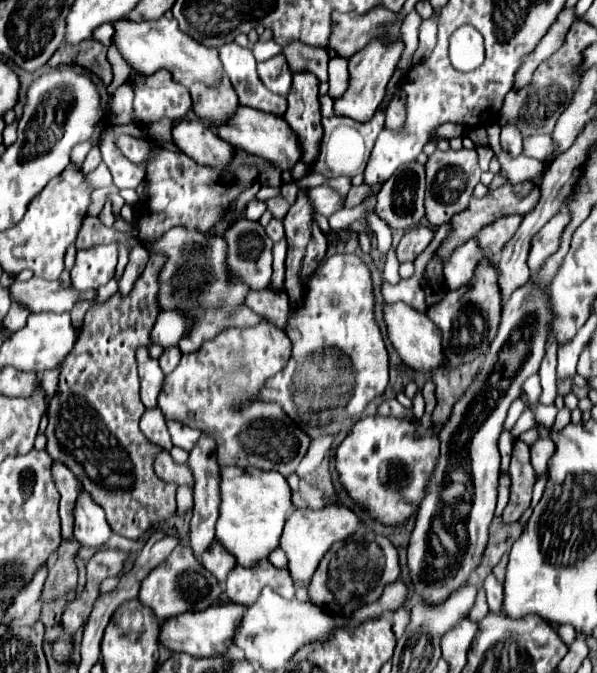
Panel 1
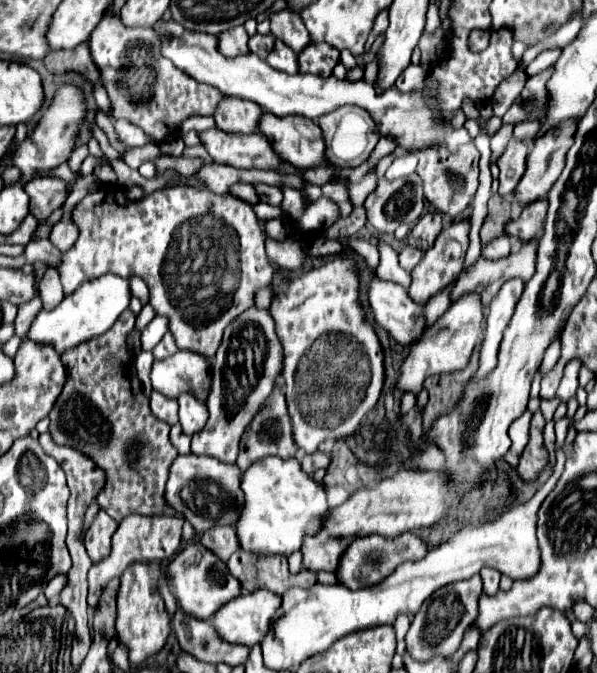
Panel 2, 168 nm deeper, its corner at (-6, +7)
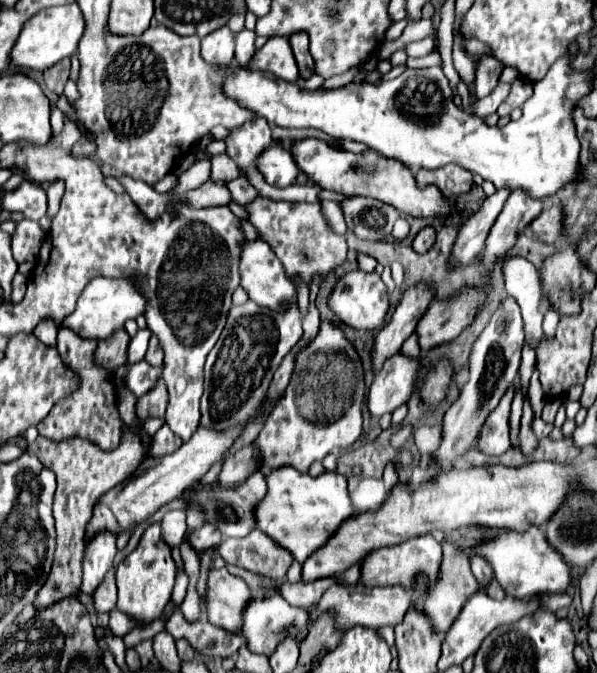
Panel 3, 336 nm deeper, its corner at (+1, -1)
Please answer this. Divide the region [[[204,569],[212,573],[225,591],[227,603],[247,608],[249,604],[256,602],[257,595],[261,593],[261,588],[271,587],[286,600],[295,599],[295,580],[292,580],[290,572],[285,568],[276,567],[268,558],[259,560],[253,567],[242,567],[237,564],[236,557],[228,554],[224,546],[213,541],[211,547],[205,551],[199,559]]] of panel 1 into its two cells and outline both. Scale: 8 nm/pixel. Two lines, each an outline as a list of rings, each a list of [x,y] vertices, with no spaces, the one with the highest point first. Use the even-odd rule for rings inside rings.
[[[213,541],[211,547],[205,551],[199,559],[204,569],[212,573],[222,588],[225,586],[225,581],[230,574],[230,571],[236,567],[237,560],[234,555],[228,554],[224,550],[224,546]]]
[[[268,558],[259,560],[253,567],[236,567],[230,571],[223,591],[227,603],[247,608],[256,602],[261,588],[271,587],[286,600],[295,599],[295,580],[285,568],[276,567]]]

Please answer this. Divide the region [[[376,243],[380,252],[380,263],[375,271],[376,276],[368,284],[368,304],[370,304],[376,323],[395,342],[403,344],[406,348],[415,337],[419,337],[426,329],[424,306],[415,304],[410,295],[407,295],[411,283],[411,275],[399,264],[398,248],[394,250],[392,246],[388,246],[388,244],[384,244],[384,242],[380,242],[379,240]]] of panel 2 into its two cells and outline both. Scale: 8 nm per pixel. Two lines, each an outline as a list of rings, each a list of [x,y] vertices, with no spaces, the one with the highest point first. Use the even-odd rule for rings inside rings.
[[[379,240],[376,243],[380,252],[380,263],[375,271],[376,275],[382,280],[393,281],[408,289],[411,283],[411,275],[399,264],[398,248],[394,250],[392,246],[388,246]]]
[[[376,275],[367,293],[374,320],[395,342],[406,348],[424,333],[424,306],[415,304],[404,286]]]

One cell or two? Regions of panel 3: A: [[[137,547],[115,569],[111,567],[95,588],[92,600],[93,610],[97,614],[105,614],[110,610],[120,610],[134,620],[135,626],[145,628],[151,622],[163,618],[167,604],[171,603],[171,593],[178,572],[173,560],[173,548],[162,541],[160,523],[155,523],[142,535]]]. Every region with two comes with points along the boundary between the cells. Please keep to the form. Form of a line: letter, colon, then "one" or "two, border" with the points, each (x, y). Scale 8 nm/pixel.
A: two, border (116, 569), (117, 589), (116, 608)

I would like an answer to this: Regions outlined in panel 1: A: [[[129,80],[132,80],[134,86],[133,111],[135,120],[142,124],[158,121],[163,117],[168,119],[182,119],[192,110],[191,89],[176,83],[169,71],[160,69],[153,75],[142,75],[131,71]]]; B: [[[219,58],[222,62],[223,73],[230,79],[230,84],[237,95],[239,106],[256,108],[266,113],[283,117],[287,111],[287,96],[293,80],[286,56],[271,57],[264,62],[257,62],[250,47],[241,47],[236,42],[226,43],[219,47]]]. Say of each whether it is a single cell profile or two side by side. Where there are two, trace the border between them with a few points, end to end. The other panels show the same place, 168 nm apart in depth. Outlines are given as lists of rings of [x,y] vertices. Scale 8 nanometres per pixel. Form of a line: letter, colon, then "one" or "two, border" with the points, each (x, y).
A: one
B: two, border (257, 62), (256, 72), (259, 80), (269, 90), (286, 97)

